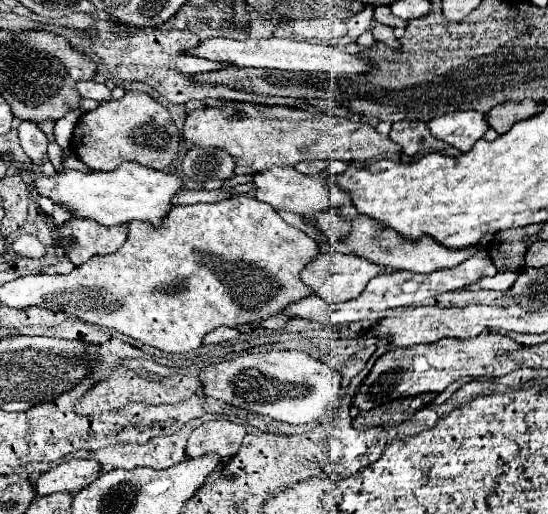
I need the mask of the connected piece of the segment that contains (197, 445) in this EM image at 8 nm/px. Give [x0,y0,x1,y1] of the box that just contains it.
[186,420,246,460]

